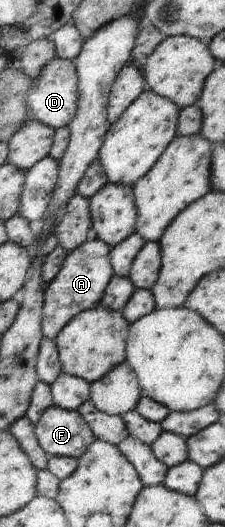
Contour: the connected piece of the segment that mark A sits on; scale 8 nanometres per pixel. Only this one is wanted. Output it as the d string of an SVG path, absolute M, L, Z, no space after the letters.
M90 238L85 245L70 252L62 271L56 280L49 284L44 306L43 334L56 341L56 338L65 330L78 314L97 306L105 298L112 278L115 276L112 264L113 247L102 240Z

